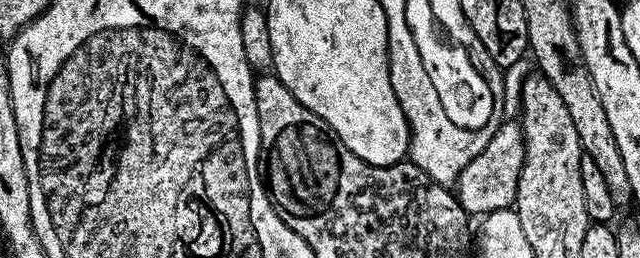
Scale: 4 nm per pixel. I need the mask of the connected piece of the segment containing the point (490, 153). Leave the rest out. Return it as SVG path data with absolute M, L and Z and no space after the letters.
M502 122L501 127L493 133L491 141L461 171L455 184L455 194L461 208L473 217L484 217L492 211L503 211L512 208L517 201L517 190L521 180L521 170L525 164L525 134L521 132L520 122Z

